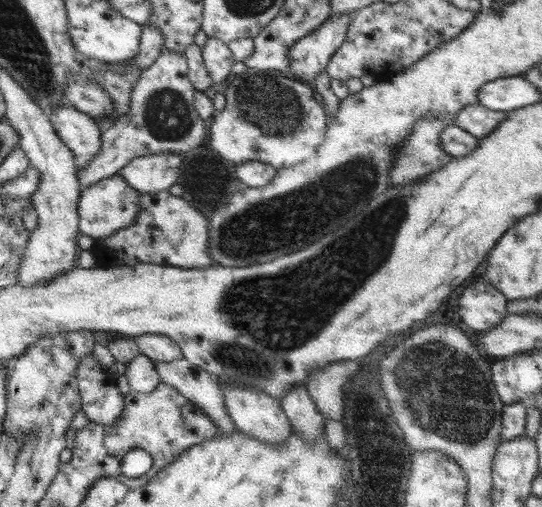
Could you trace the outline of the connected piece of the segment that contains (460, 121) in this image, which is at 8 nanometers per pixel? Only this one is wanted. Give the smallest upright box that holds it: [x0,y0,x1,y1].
[454,103,508,140]

